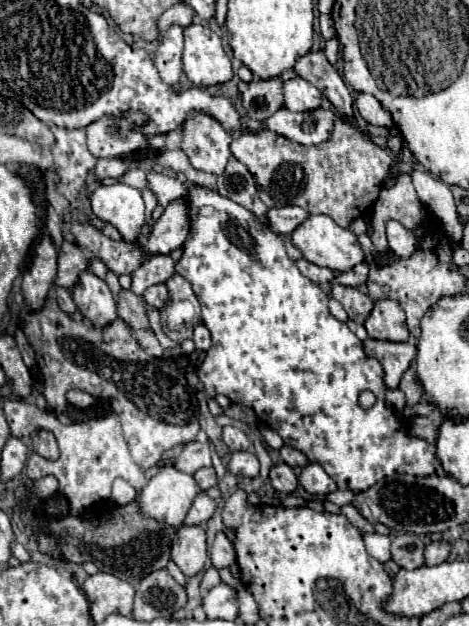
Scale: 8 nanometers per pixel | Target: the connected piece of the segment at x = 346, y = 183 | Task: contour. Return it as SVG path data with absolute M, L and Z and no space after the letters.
M336 117L334 131L326 143L306 147L262 127L240 133L230 143L230 151L254 175L266 207L298 205L308 213L330 215L340 227L350 227L378 199L392 163L390 151L376 147L344 117Z

